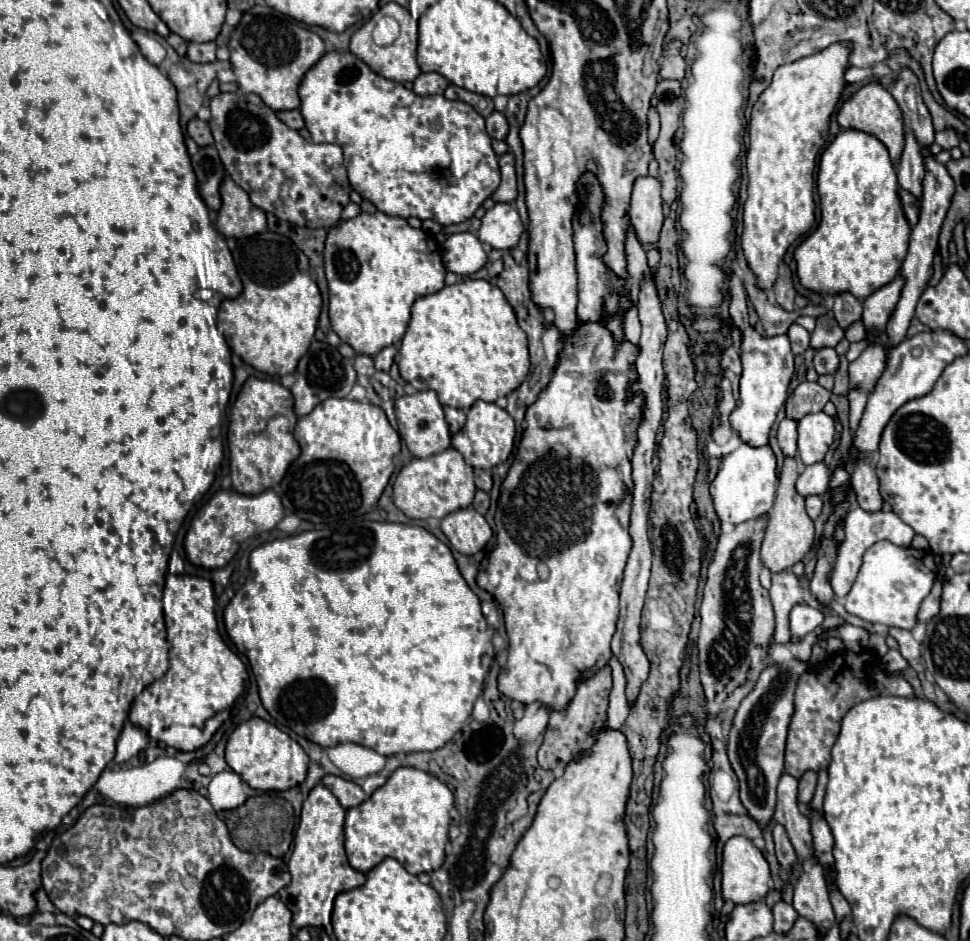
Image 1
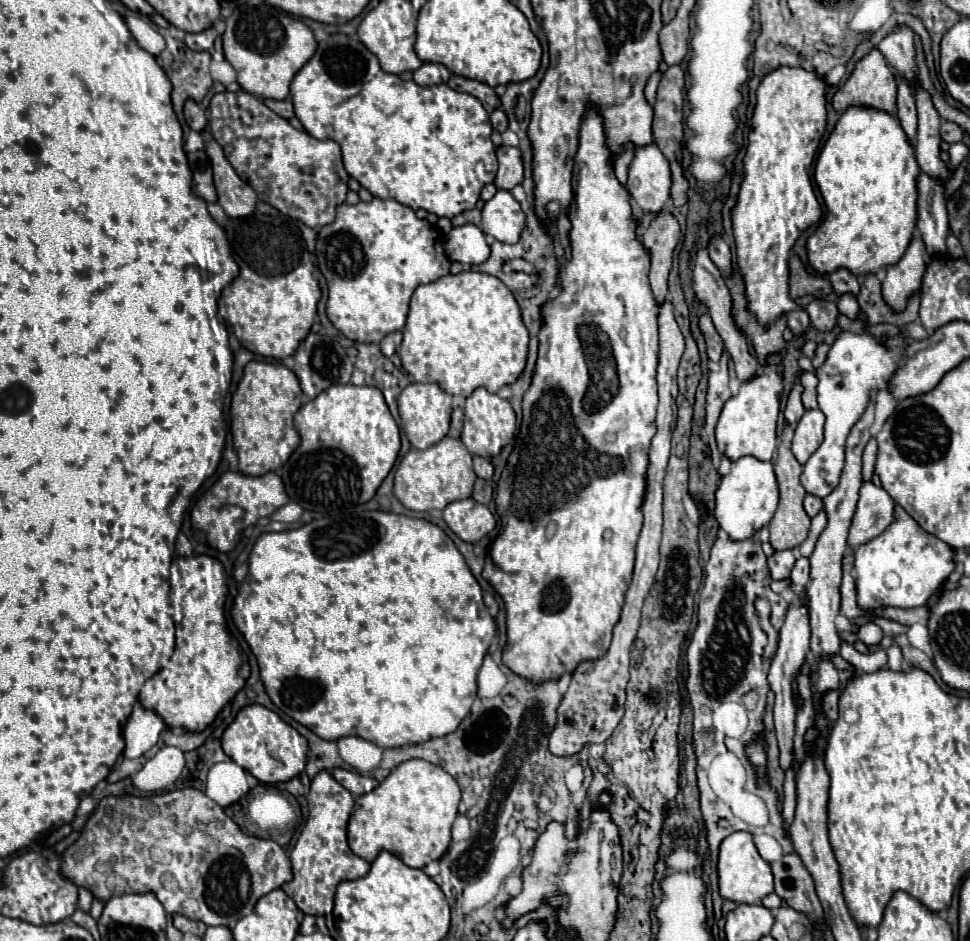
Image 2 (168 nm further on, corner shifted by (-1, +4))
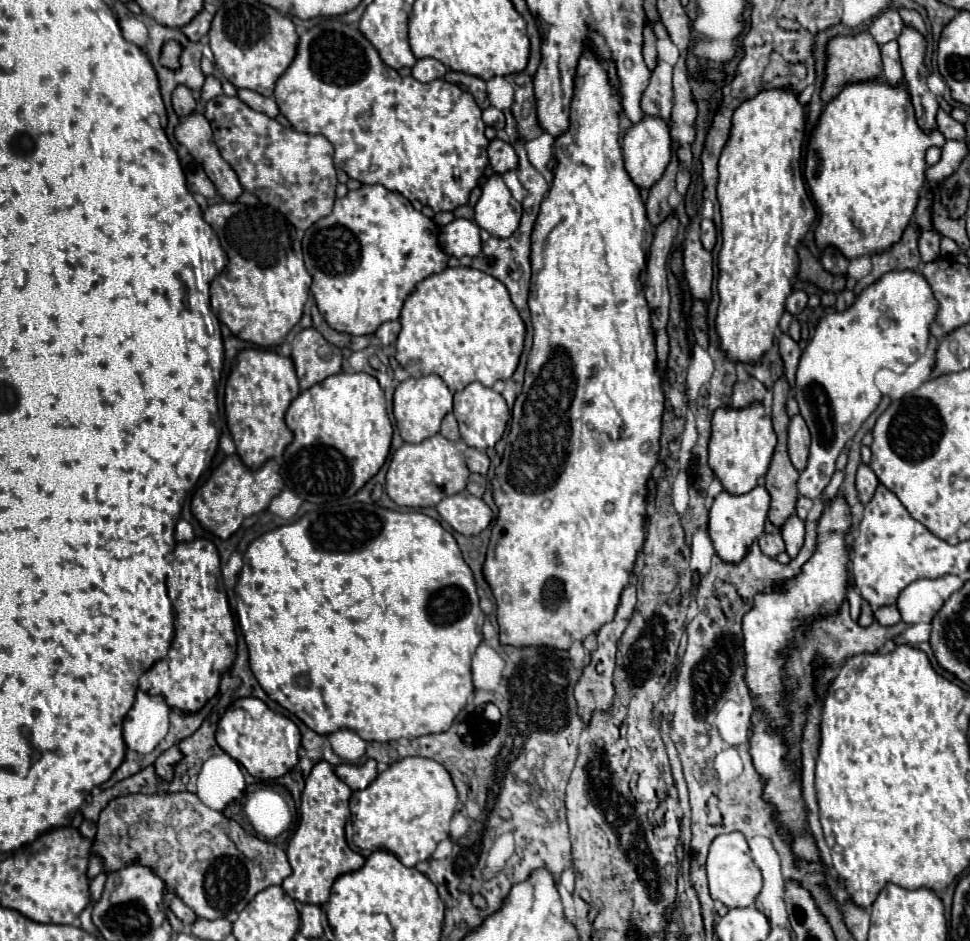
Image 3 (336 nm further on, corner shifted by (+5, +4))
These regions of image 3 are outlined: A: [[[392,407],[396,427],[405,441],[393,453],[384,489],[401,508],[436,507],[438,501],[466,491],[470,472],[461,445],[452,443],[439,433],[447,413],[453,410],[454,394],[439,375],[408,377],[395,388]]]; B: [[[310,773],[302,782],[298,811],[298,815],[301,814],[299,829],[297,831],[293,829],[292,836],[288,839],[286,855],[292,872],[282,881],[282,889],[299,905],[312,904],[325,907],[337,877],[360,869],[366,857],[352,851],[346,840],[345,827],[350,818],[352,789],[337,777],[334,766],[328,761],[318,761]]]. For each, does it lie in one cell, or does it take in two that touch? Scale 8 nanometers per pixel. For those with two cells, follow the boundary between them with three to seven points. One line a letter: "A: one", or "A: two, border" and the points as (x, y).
A: two, border (438, 433), (428, 436), (419, 442), (405, 442)
B: one

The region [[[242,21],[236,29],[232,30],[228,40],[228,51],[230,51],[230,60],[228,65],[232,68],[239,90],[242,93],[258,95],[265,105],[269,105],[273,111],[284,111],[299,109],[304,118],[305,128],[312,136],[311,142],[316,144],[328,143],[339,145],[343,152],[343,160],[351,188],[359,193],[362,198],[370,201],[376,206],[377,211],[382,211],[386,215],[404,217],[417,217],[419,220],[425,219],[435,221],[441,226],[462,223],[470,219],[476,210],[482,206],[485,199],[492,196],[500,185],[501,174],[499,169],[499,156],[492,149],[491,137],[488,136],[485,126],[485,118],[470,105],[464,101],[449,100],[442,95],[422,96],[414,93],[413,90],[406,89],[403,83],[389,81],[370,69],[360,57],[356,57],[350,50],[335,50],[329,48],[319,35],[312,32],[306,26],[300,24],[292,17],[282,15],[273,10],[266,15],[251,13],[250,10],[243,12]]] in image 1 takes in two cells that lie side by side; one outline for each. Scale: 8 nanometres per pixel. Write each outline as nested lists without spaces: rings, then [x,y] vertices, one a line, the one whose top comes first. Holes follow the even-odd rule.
[[[273,10],[266,15],[243,12],[242,21],[232,30],[228,40],[230,60],[239,90],[258,95],[273,111],[299,109],[298,86],[310,67],[313,67],[329,48],[319,35],[292,17]]]
[[[328,48],[319,61],[305,73],[305,77],[302,78],[298,86],[298,95],[300,99],[299,111],[304,118],[305,128],[308,129],[312,136],[311,142],[335,144],[341,147],[351,188],[359,193],[362,198],[367,199],[376,206],[377,211],[382,211],[386,215],[404,217],[404,219],[409,219],[409,217],[417,217],[422,221],[431,219],[441,226],[453,225],[462,223],[462,221],[466,221],[466,219],[470,219],[475,215],[474,213],[483,205],[484,200],[491,197],[492,193],[500,185],[499,156],[492,149],[491,137],[488,136],[485,126],[485,118],[474,107],[464,103],[464,101],[446,99],[444,94],[417,95],[413,90],[406,89],[403,83],[389,81],[389,79],[375,73],[360,57],[356,57],[350,50]]]

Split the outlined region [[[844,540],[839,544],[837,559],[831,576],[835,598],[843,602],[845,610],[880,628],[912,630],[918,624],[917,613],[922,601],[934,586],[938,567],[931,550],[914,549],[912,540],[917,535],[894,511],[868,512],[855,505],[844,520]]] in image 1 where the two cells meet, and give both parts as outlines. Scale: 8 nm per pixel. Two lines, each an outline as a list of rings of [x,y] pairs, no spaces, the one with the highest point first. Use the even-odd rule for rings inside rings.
[[[855,505],[844,520],[844,540],[839,544],[837,559],[831,576],[832,590],[836,599],[843,599],[850,592],[858,570],[862,565],[863,554],[878,541],[891,541],[894,545],[908,547],[917,535],[910,525],[904,523],[894,511],[868,512]]]
[[[878,541],[863,554],[862,565],[854,584],[842,600],[845,610],[880,628],[912,630],[918,624],[917,613],[922,601],[934,586],[938,567],[931,550],[902,547],[891,541]]]

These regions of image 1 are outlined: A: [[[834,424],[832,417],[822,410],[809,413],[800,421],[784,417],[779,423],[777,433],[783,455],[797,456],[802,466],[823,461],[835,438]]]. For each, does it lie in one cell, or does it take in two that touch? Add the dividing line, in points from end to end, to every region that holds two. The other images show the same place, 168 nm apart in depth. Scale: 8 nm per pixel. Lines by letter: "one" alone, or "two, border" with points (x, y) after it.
A: two, border (798, 421), (796, 426), (797, 455)

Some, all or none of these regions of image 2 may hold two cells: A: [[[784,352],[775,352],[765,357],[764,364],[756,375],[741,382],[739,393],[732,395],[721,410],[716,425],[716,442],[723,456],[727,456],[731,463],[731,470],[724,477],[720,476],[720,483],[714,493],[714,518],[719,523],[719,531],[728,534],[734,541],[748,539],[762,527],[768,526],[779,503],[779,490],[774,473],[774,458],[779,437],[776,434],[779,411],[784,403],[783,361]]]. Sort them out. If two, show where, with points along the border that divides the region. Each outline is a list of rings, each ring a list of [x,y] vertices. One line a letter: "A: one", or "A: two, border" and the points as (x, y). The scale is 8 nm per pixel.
A: two, border (772, 459), (761, 460), (756, 456), (747, 454), (732, 460)

